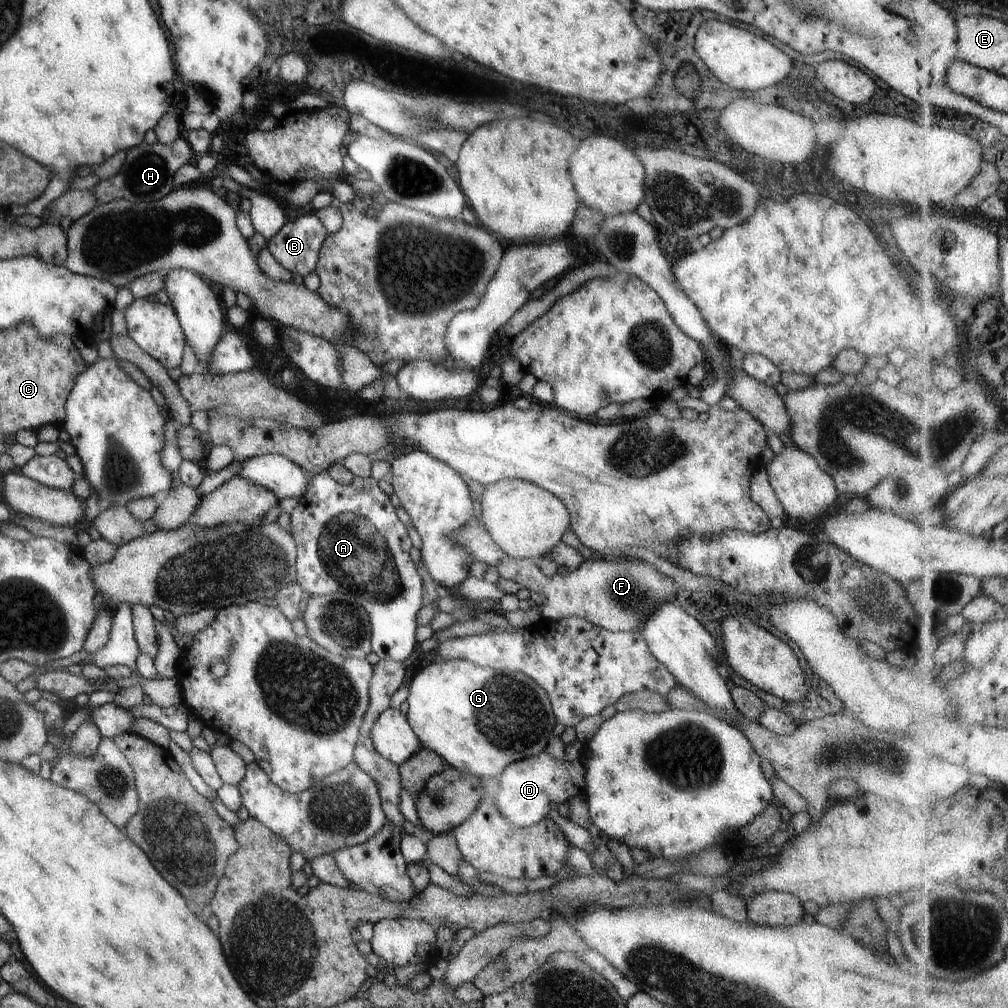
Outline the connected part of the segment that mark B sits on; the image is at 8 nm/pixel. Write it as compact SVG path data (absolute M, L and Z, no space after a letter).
M313 213L305 214L293 222L285 221L266 247L281 267L304 278L314 271L326 234Z

